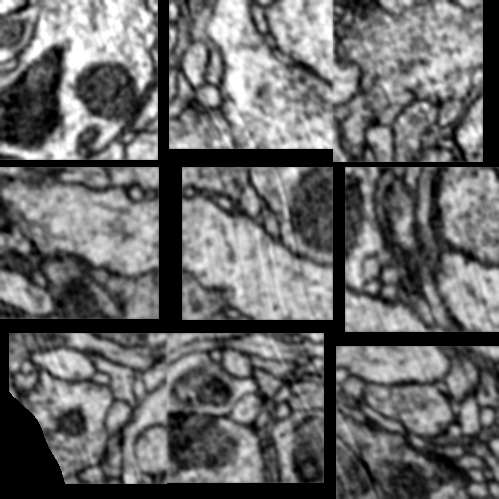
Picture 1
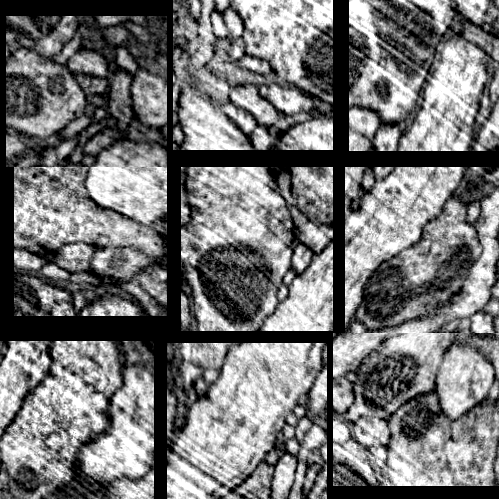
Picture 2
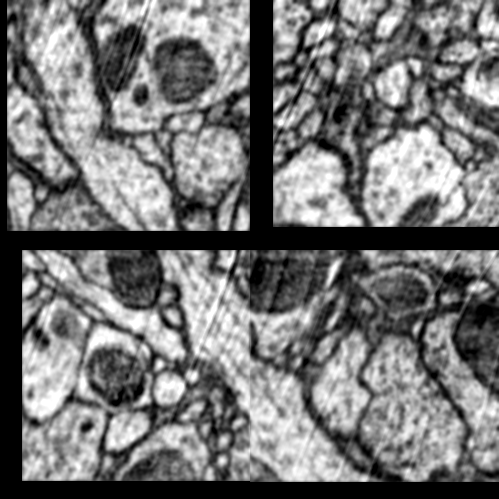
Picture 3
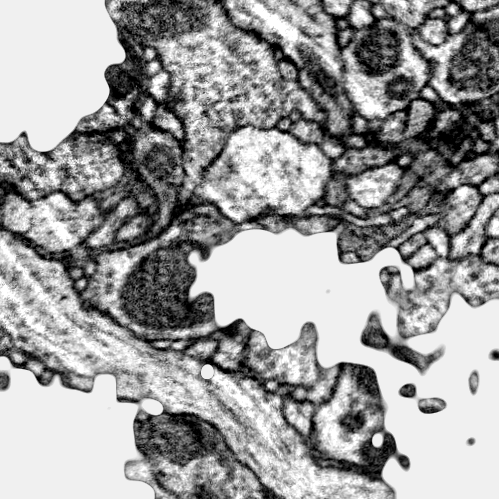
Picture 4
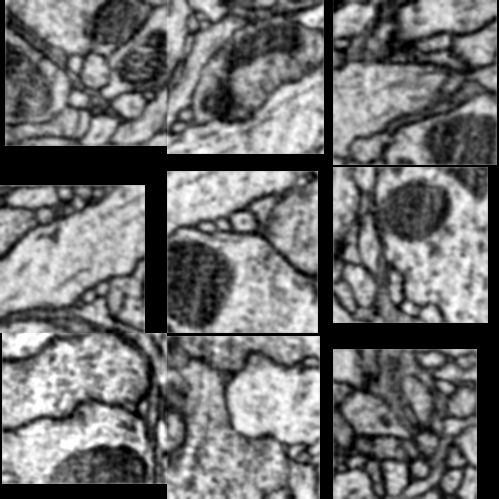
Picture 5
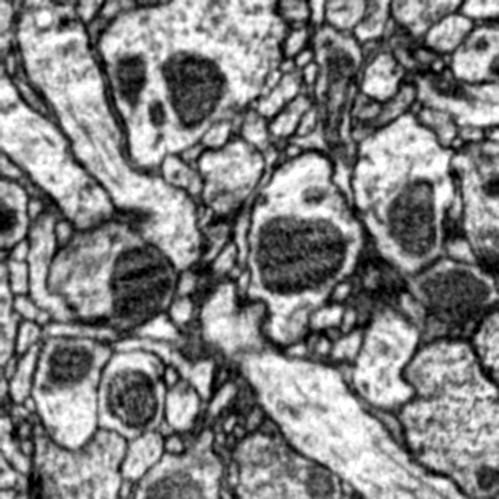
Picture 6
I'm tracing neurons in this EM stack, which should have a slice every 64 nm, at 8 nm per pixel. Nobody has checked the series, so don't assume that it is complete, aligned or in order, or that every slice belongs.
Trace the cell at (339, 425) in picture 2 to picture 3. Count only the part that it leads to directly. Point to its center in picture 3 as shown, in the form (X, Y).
(193, 412)

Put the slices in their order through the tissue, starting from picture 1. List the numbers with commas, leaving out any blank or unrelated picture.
1, 5, 2, 4, 3, 6

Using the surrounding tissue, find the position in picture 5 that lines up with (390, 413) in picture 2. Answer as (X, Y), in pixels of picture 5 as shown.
(112, 50)

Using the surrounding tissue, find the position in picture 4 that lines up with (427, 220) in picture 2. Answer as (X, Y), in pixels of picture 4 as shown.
(253, 474)

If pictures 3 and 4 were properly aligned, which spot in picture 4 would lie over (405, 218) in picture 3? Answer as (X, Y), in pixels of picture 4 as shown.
(226, 183)

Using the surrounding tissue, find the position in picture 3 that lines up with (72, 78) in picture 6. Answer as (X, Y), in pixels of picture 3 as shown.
(65, 62)

